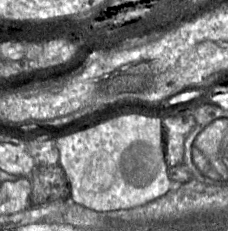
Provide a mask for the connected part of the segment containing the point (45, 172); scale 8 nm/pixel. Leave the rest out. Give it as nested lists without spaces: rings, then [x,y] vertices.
[[[60,165],[36,166],[30,175],[32,191],[30,206],[42,206],[57,200],[67,200],[70,185]]]

